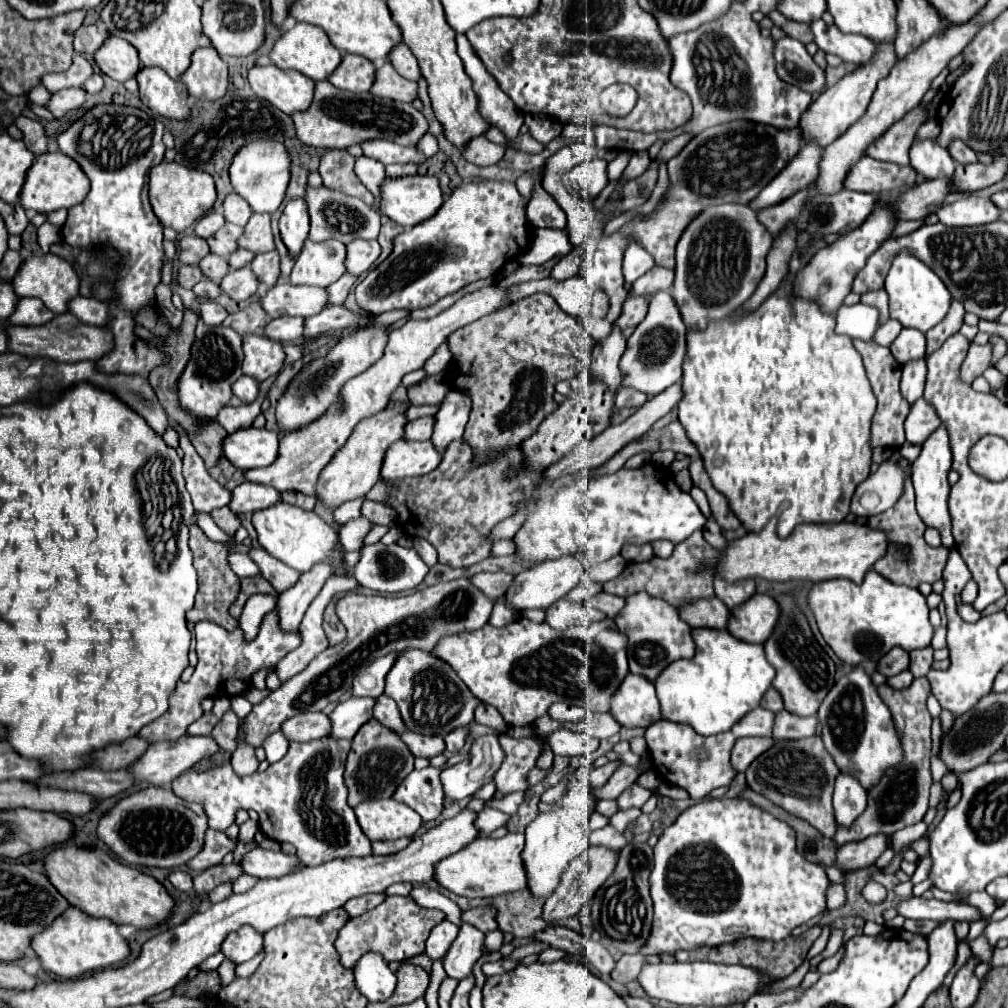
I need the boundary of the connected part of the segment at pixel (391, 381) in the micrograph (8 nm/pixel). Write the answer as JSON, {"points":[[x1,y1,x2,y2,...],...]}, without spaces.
{"points":[[498,284,486,286,478,292,472,292,464,298,460,298,456,304,452,304,448,310,440,312,434,318,428,320,408,320,402,328,396,328,390,332,390,340,386,344,386,352,384,356,374,362,368,370,364,370,362,374,350,378,342,390,340,390,340,400,334,404,334,408,330,408,324,416,320,416,318,420,314,420,312,424,292,430,288,432,282,440,280,440,280,454,278,460,266,468,256,468,256,470,248,470,246,478,250,482,258,482,258,484,270,484,274,488,278,488,280,492,292,490,292,492,300,492,306,496,316,496,316,484,318,484,318,476,320,472,326,468,326,464,334,458,334,454,346,444,346,440,350,438,354,426,362,420,372,416,374,412,380,412,382,408,386,408,392,392,400,386,402,378,424,366,424,362,436,352,436,348,458,328,498,310,498,308,506,308,506,288,500,288]]}

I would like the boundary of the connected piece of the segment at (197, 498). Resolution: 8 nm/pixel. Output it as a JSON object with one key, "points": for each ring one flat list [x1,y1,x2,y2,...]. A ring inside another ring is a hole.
{"points":[[170,420,170,426,176,428,176,432,180,434,180,448,184,450,184,480,186,480,186,490,192,496,194,508,198,512,212,512,214,508,222,508,230,504,230,496,232,492,226,490,224,486,220,486,206,470,206,466,202,464,202,458,198,456,198,452,194,450,190,438,186,438,186,432,174,422]]}

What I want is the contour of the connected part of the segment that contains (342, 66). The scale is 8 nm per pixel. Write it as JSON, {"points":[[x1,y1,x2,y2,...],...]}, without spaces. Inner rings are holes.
{"points":[[344,54,342,62,330,74,328,82,332,86,336,86,338,90,366,92,366,90,370,90,370,86,374,82,374,72,376,72,376,66,370,60,366,60,364,56]]}

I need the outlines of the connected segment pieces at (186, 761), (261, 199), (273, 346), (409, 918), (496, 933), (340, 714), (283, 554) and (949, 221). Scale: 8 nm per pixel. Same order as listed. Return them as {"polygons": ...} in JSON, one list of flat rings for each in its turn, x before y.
{"polygons":[[[184,734,182,738,172,740,172,742,154,742,154,744,150,744,150,748,146,750,146,756,142,760,138,760,138,764,132,764,130,770,134,772,134,778,138,782,148,780,154,786,164,786,164,784,170,784,180,774,184,774,190,768,194,768,194,764,212,758,218,752,218,748,220,746,218,746,218,742,212,736,190,736,190,734]],[[254,140,244,144,230,164,230,184,238,196,242,196,252,212,276,212,282,204,290,180,290,154,284,144,274,140]],[[244,334,242,350,244,350,244,364,242,364,244,374,254,376,258,378,258,382,262,382,280,372,284,362,282,344,258,334]],[[390,896,378,908,362,914,360,918,350,918,346,926,340,930,336,940,336,950,340,954,340,962,344,968,354,968,356,962,366,952,382,954,386,962,402,962,424,954,424,944,430,930,444,920,444,912,420,908,410,896]],[[499,929,486,933,484,944,490,953,499,951,503,944,503,934]],[[350,698,340,702,336,710,330,714,332,720,332,738,348,738,352,740,354,734,372,718,372,708,376,698]],[[274,504,274,508,266,508,266,512,256,512,252,518,252,524,258,532,258,542,266,552,270,552,274,558,282,560,284,564,290,564,296,572,304,574,314,564,328,564,332,568,332,574,344,574,344,552,338,544,338,534,332,526,328,526,316,512,306,512,298,506,290,504]],[[964,196,954,204,938,210,938,218,946,226,990,224,998,220,998,216,1000,216,1000,208,996,208,992,200,976,198,976,196]]]}

